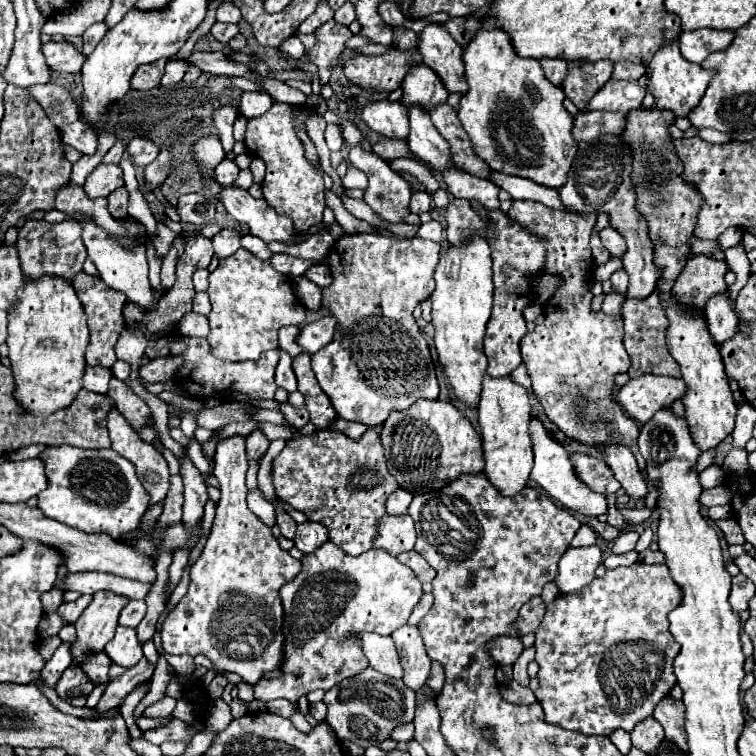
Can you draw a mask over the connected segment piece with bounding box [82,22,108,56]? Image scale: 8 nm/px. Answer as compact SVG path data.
M96 22L96 24L88 26L86 32L82 34L82 40L84 40L84 48L82 48L82 52L88 56L88 54L96 48L96 44L104 38L106 32L108 32L108 26L106 26L104 22Z

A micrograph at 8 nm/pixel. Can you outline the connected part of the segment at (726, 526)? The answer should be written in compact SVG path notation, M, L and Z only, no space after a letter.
M734 518L728 520L718 520L716 522L720 526L720 530L724 532L724 538L728 544L746 544L746 538L742 536L742 530L738 526L738 522Z

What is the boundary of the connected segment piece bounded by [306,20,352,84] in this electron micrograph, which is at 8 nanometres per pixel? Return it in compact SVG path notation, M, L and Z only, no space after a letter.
M328 20L314 32L314 36L316 44L310 50L306 50L306 58L318 66L320 82L326 84L332 70L342 60L344 44L352 38L352 32L348 30L348 26L342 26L336 20Z

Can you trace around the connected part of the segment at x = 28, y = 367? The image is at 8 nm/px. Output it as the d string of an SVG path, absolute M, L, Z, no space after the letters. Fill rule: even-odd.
M40 276L38 280L26 280L18 290L18 300L8 308L6 344L16 380L16 400L34 416L66 408L82 390L88 340L86 312L66 278Z

